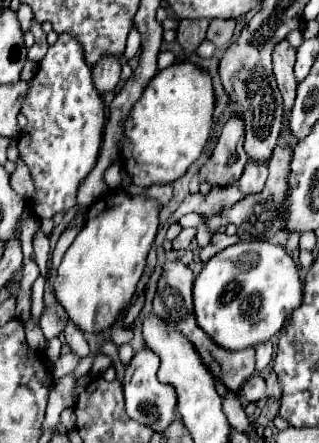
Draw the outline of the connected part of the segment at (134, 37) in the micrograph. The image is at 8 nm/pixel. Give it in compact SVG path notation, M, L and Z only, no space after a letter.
M136 27L130 31L130 37L128 37L128 45L126 45L126 53L124 53L124 57L126 59L132 59L136 53L138 53L138 49L140 49L140 33L136 31Z

